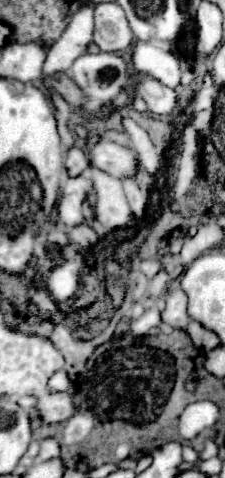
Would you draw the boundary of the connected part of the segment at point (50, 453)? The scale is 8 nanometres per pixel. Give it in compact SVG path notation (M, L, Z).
M47 438L41 440L41 452L39 452L39 460L51 460L59 456L59 442L55 438Z

